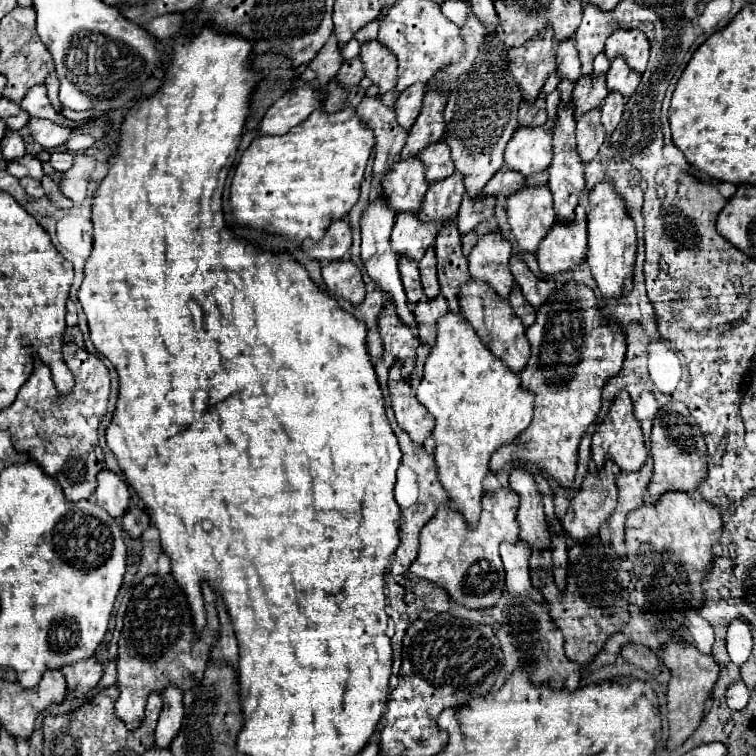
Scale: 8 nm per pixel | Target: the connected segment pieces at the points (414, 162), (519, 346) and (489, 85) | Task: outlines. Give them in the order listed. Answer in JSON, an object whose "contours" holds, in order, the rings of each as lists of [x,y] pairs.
{"contours":[[[[419,157],[399,159],[381,179],[383,193],[389,199],[389,205],[399,211],[411,211],[419,213],[423,193],[429,187],[429,181],[425,179],[425,169]]],[[[471,279],[467,285],[463,285],[463,289],[459,291],[459,299],[461,299],[463,315],[475,327],[477,335],[485,341],[485,345],[491,349],[491,353],[495,353],[501,361],[505,361],[511,371],[521,373],[529,359],[529,341],[525,337],[523,321],[515,315],[509,301],[501,299],[491,287],[483,285],[483,281],[475,281],[475,279]]],[[[495,35],[495,39],[487,39],[479,47],[471,69],[449,89],[445,107],[445,141],[451,149],[455,169],[463,173],[463,183],[471,197],[477,197],[485,183],[501,169],[503,149],[511,139],[511,133],[519,127],[517,107],[521,103],[521,93],[515,79],[507,73],[507,65],[507,47]]]]}

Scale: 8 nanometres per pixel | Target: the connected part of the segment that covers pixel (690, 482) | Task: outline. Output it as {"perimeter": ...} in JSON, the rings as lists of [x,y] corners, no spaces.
{"perimeter":[[[667,403],[659,409],[653,433],[651,433],[651,455],[653,455],[653,477],[649,483],[651,499],[659,499],[665,491],[685,491],[697,493],[699,483],[707,475],[707,447],[703,441],[703,433],[693,421],[687,405],[683,403]]]}

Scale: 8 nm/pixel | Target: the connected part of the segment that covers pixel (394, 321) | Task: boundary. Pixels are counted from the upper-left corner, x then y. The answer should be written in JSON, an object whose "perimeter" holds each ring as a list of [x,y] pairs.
{"perimeter":[[[391,299],[385,301],[383,313],[379,317],[379,329],[385,343],[385,351],[403,361],[403,375],[409,377],[409,373],[415,367],[415,349],[419,347],[419,337],[399,321],[395,305],[391,305]]]}

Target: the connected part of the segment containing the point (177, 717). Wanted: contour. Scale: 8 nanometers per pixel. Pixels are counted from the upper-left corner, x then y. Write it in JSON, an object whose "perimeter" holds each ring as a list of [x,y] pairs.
{"perimeter":[[[165,689],[163,711],[155,731],[157,747],[167,747],[173,741],[173,737],[181,729],[181,719],[183,719],[183,693],[179,693],[179,689]]]}

